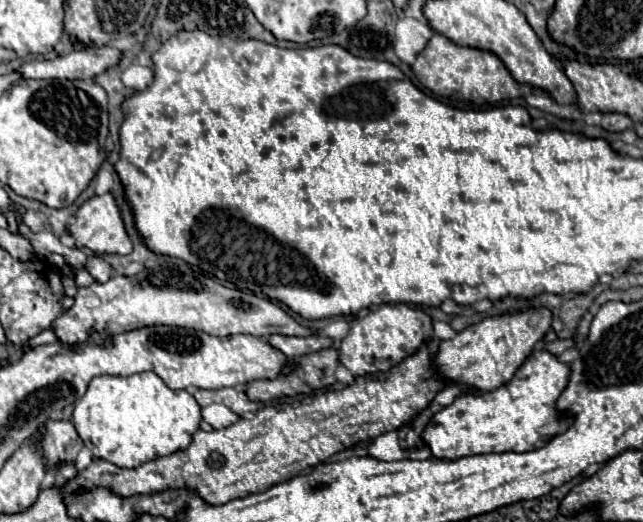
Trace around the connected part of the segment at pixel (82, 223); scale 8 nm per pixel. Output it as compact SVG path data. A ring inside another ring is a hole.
M111 193L99 195L99 197L91 197L89 201L85 201L75 217L69 221L67 225L67 233L75 239L75 247L77 249L91 249L97 255L105 255L105 253L119 253L119 255L127 255L133 251L133 245L125 233L119 209L115 205L115 199Z

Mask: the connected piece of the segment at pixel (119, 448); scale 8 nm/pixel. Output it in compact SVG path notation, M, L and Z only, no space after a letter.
M153 371L129 377L93 377L71 417L79 437L95 459L135 469L155 457L171 455L191 443L201 423L201 407L187 391L169 389Z

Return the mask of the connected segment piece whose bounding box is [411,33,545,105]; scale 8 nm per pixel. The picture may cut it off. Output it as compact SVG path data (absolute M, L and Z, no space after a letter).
M435 33L427 43L427 47L417 55L417 61L411 65L411 69L423 87L427 87L429 91L433 91L443 99L459 103L485 105L485 103L499 103L505 99L527 97L531 93L541 93L541 95L545 93L529 85L519 85L497 55L479 49L459 47L439 33Z

